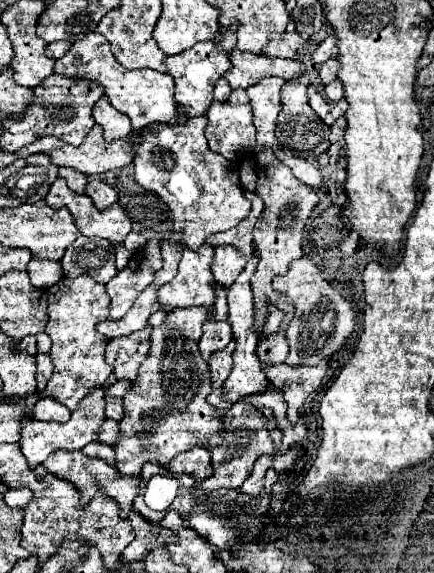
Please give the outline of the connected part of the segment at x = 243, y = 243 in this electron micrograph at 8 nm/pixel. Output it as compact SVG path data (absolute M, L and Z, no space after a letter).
M245 192L245 198L253 202L253 208L249 212L249 216L245 220L241 220L235 228L227 230L227 232L219 232L219 234L211 234L207 236L207 244L211 246L221 246L221 244L231 244L235 246L237 250L241 250L245 256L251 256L253 254L253 246L251 246L251 232L253 232L253 226L263 210L263 202L259 200L259 196L255 196L255 192Z

